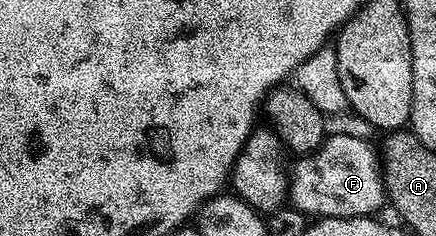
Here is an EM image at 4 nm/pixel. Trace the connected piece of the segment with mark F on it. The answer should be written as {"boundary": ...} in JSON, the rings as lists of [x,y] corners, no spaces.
{"boundary":[[[334,134],[313,155],[304,155],[290,173],[290,201],[307,215],[370,217],[386,205],[386,188],[378,153],[362,138]]]}

